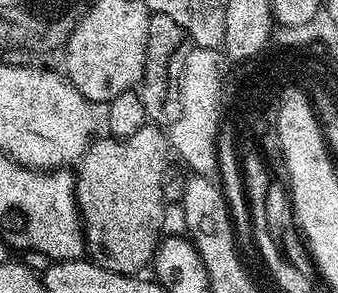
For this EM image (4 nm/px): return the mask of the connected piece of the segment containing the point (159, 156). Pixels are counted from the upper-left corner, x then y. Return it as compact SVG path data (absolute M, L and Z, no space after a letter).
M151 122L145 123L142 130L137 130L135 134L129 136L113 136L104 134L99 138L93 139L89 144L88 149L84 151L84 155L78 161L78 169L75 173L76 178L76 204L80 208L80 223L84 226L84 246L86 249L87 259L93 264L102 266L106 270L114 270L114 274L122 274L123 276L134 276L143 273L143 268L153 263L156 249L162 239L162 229L164 227L164 206L163 198L163 180L166 173L169 171L168 156L170 157L170 136L163 127L157 126Z

